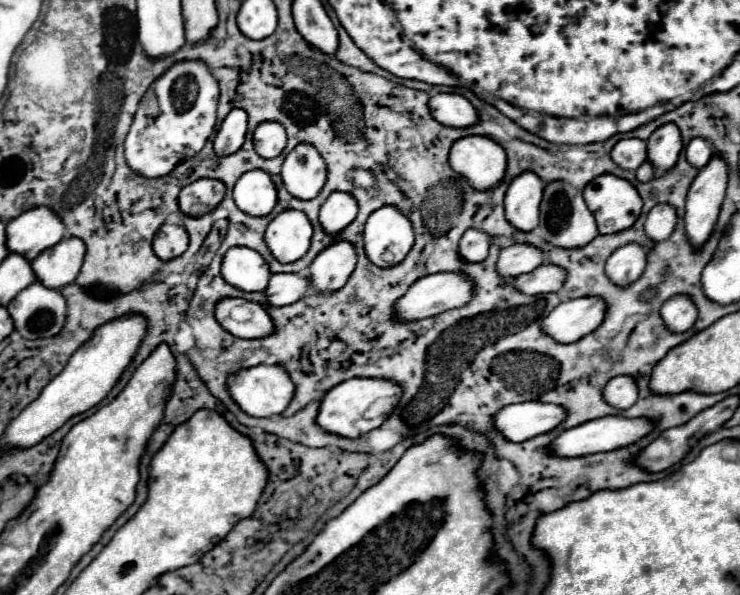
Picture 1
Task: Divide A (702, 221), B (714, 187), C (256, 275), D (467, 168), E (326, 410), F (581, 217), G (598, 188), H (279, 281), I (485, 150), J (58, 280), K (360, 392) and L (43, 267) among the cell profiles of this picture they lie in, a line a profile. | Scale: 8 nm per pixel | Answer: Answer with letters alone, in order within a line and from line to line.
A B
C
D I
E K
F
G
H
J L

